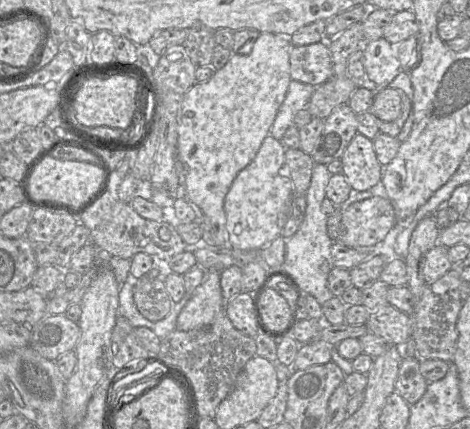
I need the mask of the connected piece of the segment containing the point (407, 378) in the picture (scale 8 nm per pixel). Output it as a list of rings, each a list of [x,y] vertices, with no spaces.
[[[403,356],[394,391],[411,405],[421,399],[428,384],[429,382],[420,372],[420,360],[416,356]]]

